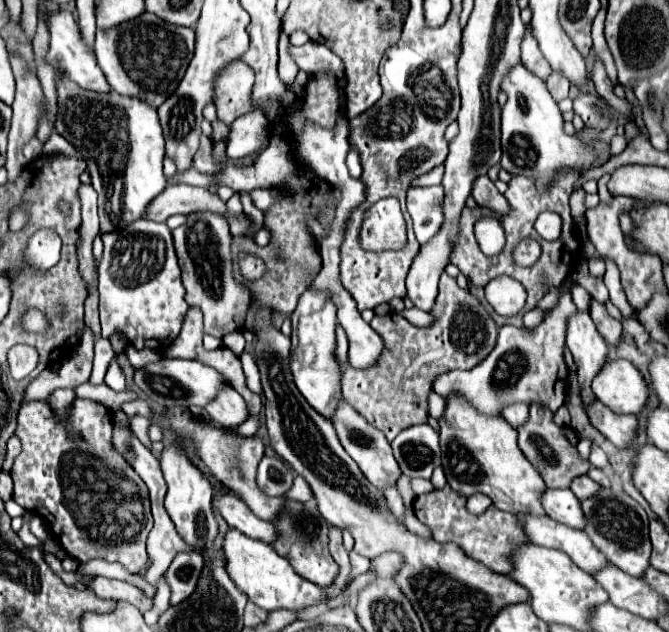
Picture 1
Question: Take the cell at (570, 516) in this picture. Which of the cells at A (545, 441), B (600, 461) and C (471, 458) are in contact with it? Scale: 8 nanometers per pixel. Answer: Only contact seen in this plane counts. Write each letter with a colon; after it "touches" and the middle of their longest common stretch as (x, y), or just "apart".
A: touches (558, 488)
B: apart
C: touches (541, 502)

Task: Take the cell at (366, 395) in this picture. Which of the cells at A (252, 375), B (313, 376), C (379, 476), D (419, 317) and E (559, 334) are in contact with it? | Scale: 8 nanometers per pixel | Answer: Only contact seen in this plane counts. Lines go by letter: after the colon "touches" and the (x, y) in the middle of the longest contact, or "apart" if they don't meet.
A: apart
B: touches (341, 383)
C: touches (366, 420)
D: touches (423, 326)
E: touches (471, 367)

